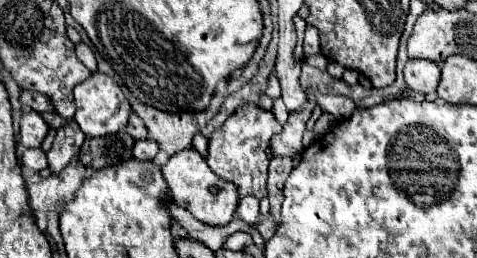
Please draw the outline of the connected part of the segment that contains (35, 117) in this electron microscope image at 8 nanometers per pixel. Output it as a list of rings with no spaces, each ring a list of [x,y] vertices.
[[[36,111],[22,115],[20,131],[18,131],[18,143],[22,143],[24,147],[40,147],[46,133],[48,133],[48,125],[42,119],[42,115],[38,115]]]

